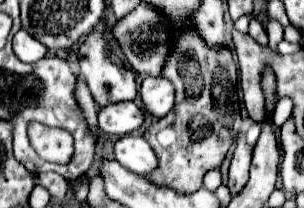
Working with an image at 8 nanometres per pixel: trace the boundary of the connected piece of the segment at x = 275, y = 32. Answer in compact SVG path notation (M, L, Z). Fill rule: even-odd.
M270 20L268 22L268 26L266 26L266 32L268 32L268 38L270 38L270 48L272 50L276 50L276 46L280 44L280 40L282 40L282 36L284 36L284 28L280 26L280 22L276 22L276 20Z

